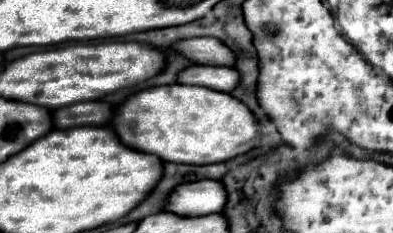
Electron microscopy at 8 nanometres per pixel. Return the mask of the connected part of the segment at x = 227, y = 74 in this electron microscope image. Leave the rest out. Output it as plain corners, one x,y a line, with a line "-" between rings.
193,65
179,73
179,83
201,85
201,87
209,87
209,89
225,91
225,93
231,93
237,87
239,79
241,79
241,75
233,67

